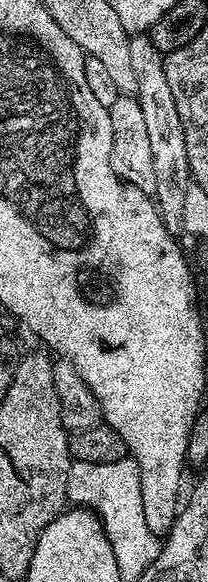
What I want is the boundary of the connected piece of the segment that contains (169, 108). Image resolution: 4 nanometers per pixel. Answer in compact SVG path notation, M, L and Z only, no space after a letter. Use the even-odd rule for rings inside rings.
M133 35L129 38L131 47L131 71L135 71L137 80L136 98L143 107L143 119L147 126L147 139L151 142L151 163L155 167L155 204L161 213L163 223L167 231L174 235L183 230L183 203L186 202L187 191L191 184L189 160L187 159L187 141L183 139L183 123L179 123L179 111L175 107L175 95L171 95L171 87L167 84L167 71L165 70L165 58L156 47L155 43L145 35Z

